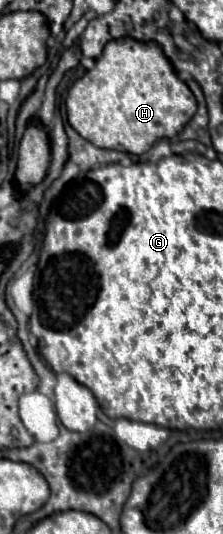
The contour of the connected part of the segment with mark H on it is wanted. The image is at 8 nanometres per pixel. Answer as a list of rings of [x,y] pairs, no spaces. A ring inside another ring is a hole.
[[[117,38],[103,48],[95,68],[73,82],[65,106],[69,124],[95,146],[143,154],[157,140],[179,134],[193,118],[197,100],[157,42]]]

